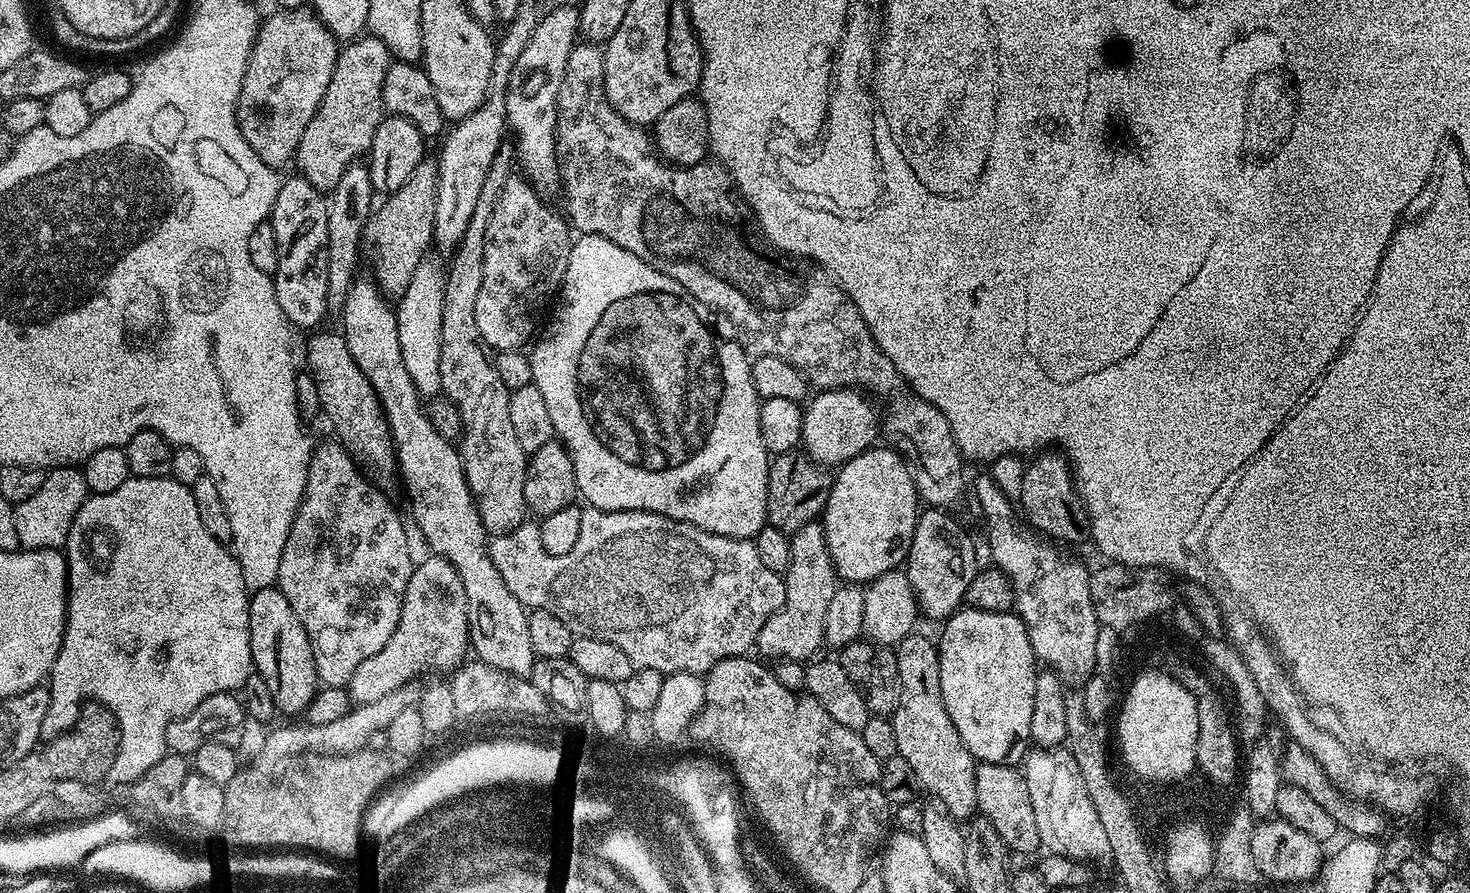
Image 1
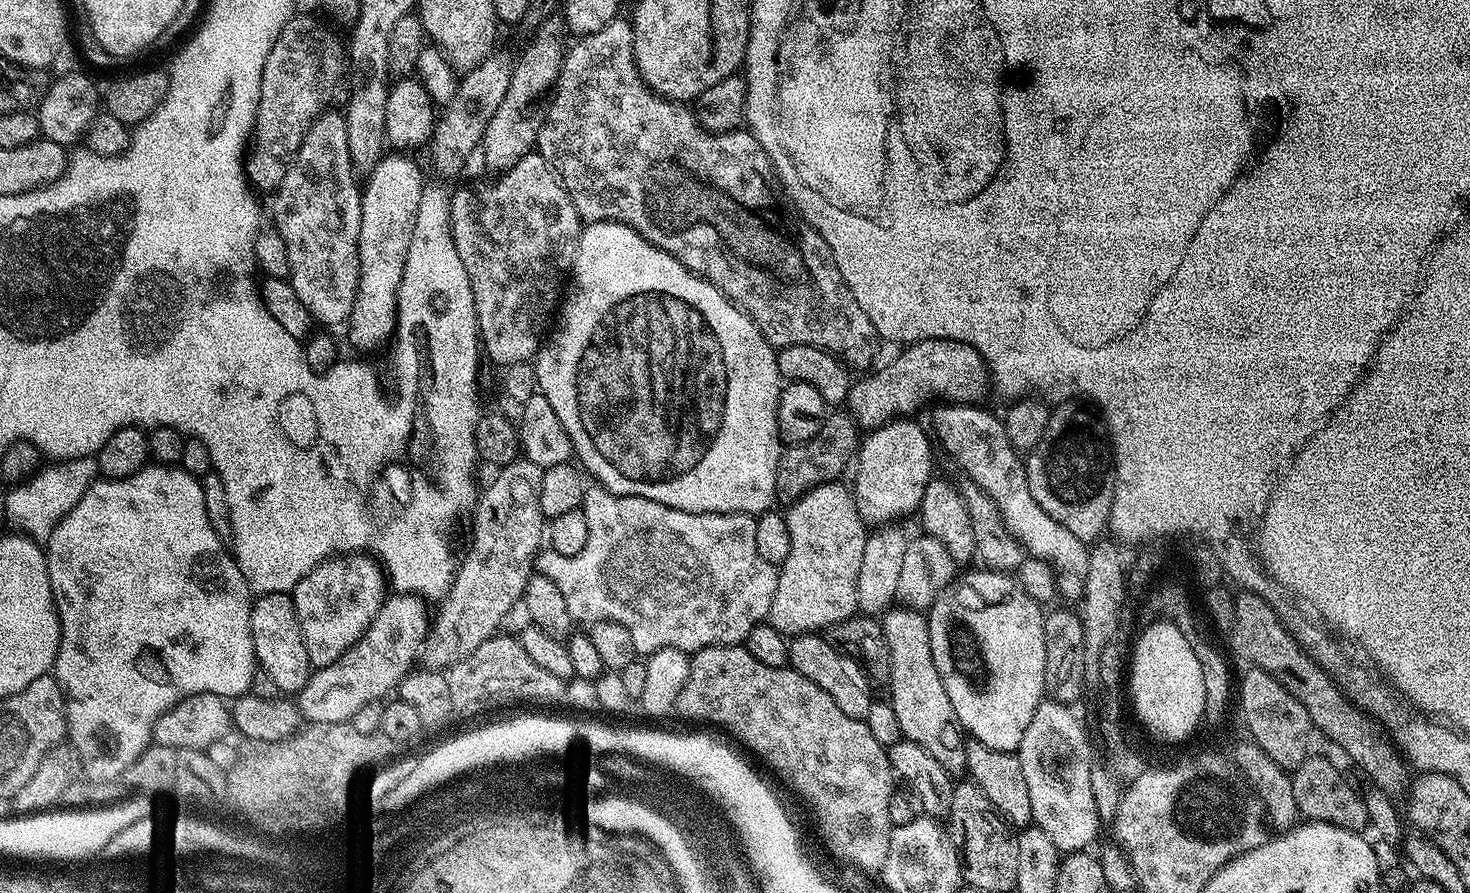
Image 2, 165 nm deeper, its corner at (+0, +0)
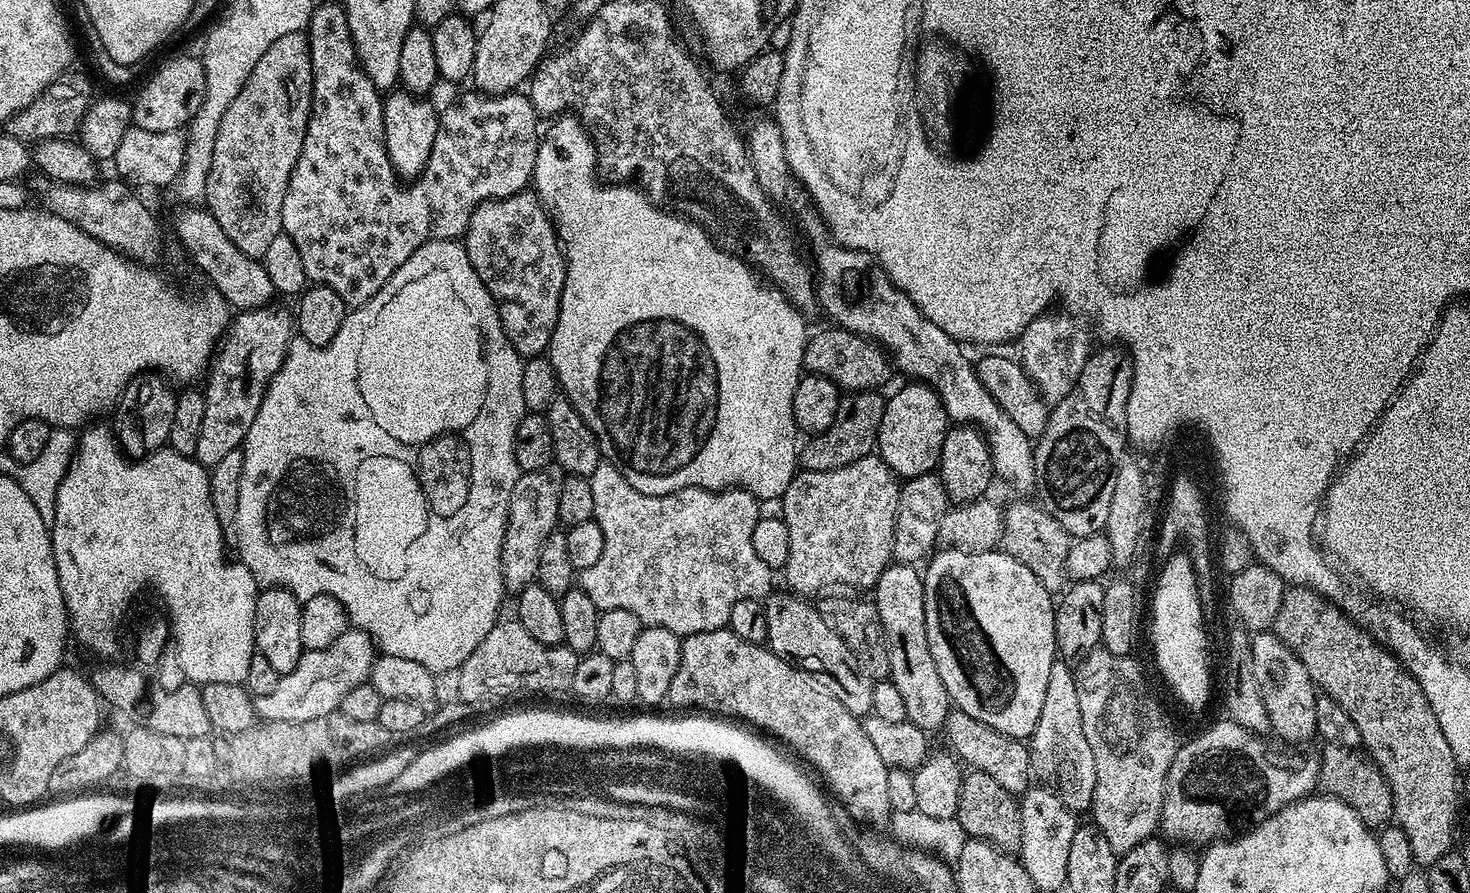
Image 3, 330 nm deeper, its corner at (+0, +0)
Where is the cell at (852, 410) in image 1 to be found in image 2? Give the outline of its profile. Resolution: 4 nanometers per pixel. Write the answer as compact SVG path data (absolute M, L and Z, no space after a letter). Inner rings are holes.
M924 339L907 345L898 357L890 361L885 368L877 367L874 376L865 380L857 379L848 391L847 411L861 429L871 430L889 424L891 420L913 415L924 402L935 395L949 403L979 403L990 390L990 373L988 365L980 354L980 349L956 339Z

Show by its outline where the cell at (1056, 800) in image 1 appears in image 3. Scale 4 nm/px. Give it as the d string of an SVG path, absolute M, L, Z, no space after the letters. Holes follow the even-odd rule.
M1057 662L1050 670L1050 682L1046 686L1046 700L1042 702L1042 714L1030 737L1030 760L1034 765L1049 764L1056 768L1056 780L1060 783L1058 795L1068 808L1077 814L1087 813L1092 807L1094 794L1094 754L1090 742L1082 734L1082 716L1078 710L1078 692L1073 669L1067 663Z

